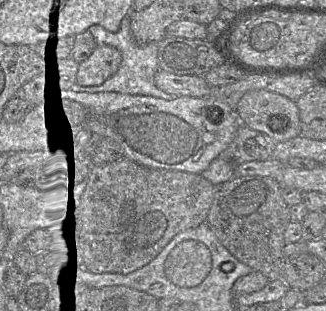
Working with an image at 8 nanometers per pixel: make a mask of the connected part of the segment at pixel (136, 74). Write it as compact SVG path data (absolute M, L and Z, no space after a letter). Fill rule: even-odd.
M129 16L123 18L117 32L110 32L101 25L92 25L89 27L88 31L95 38L97 45L108 45L118 49L121 52L122 60L118 70L103 84L97 86L79 86L77 83L76 91L86 93L118 92L130 95L151 96L164 100L176 98L176 96L160 90L155 84L155 75L159 70L158 42L150 42L143 45L137 44L131 34Z

